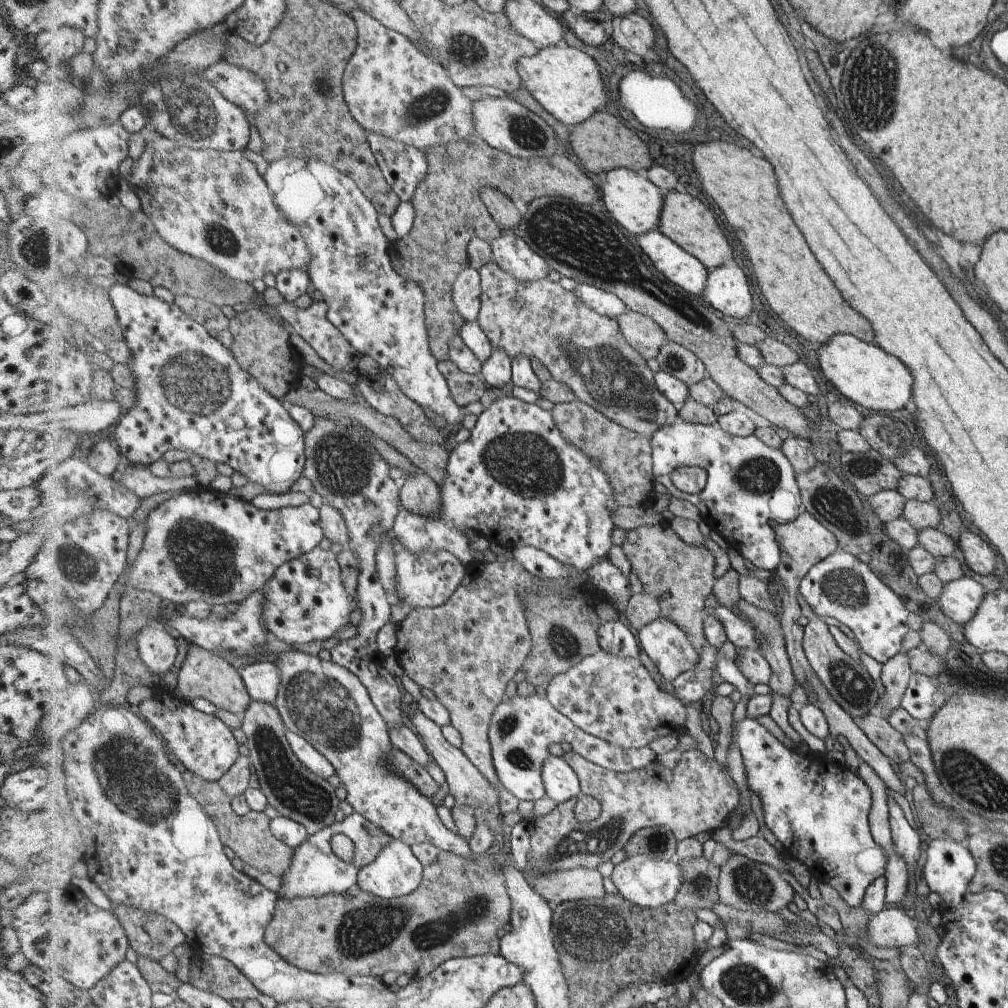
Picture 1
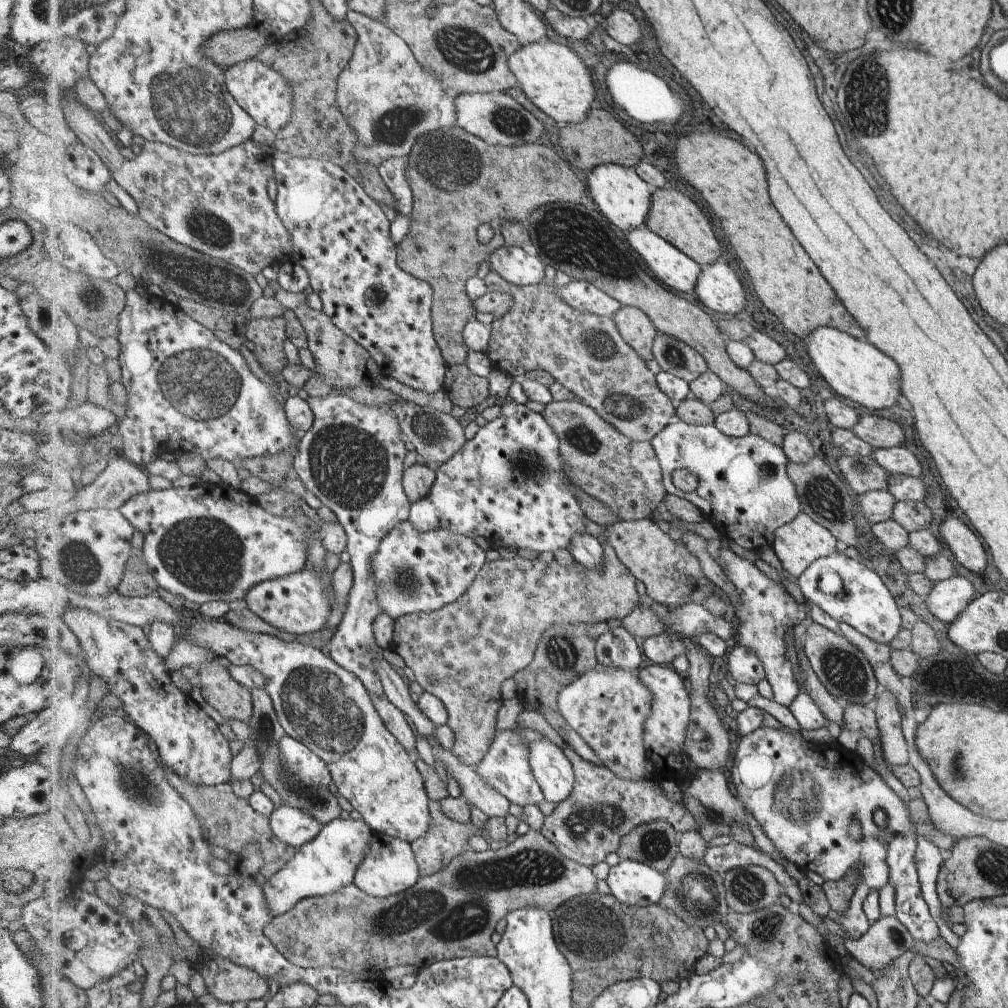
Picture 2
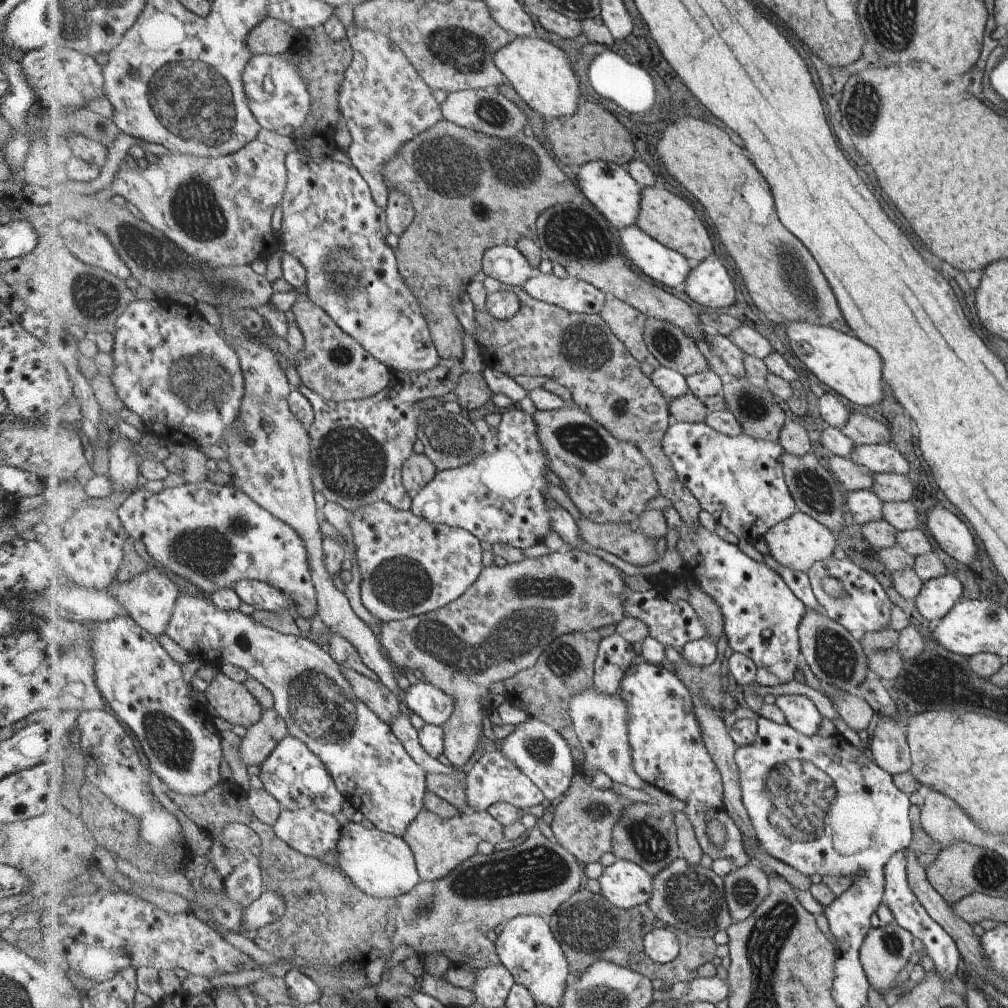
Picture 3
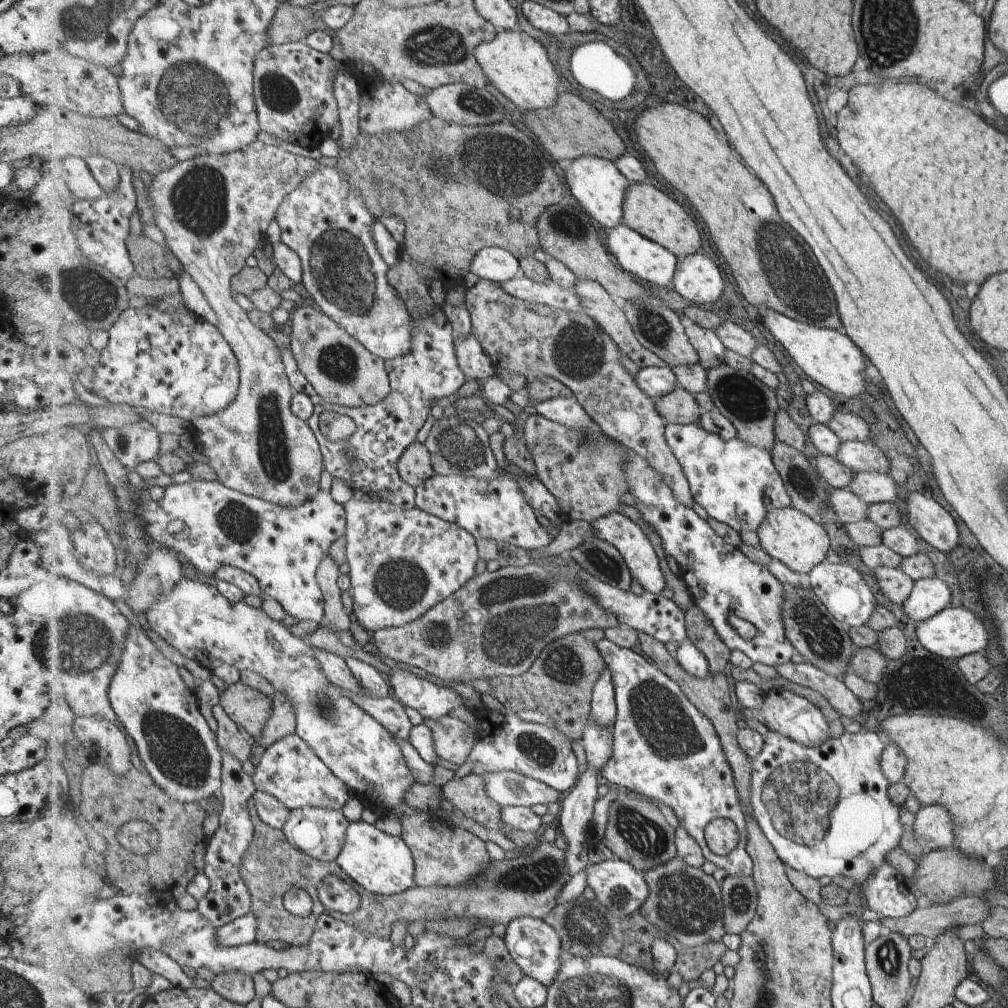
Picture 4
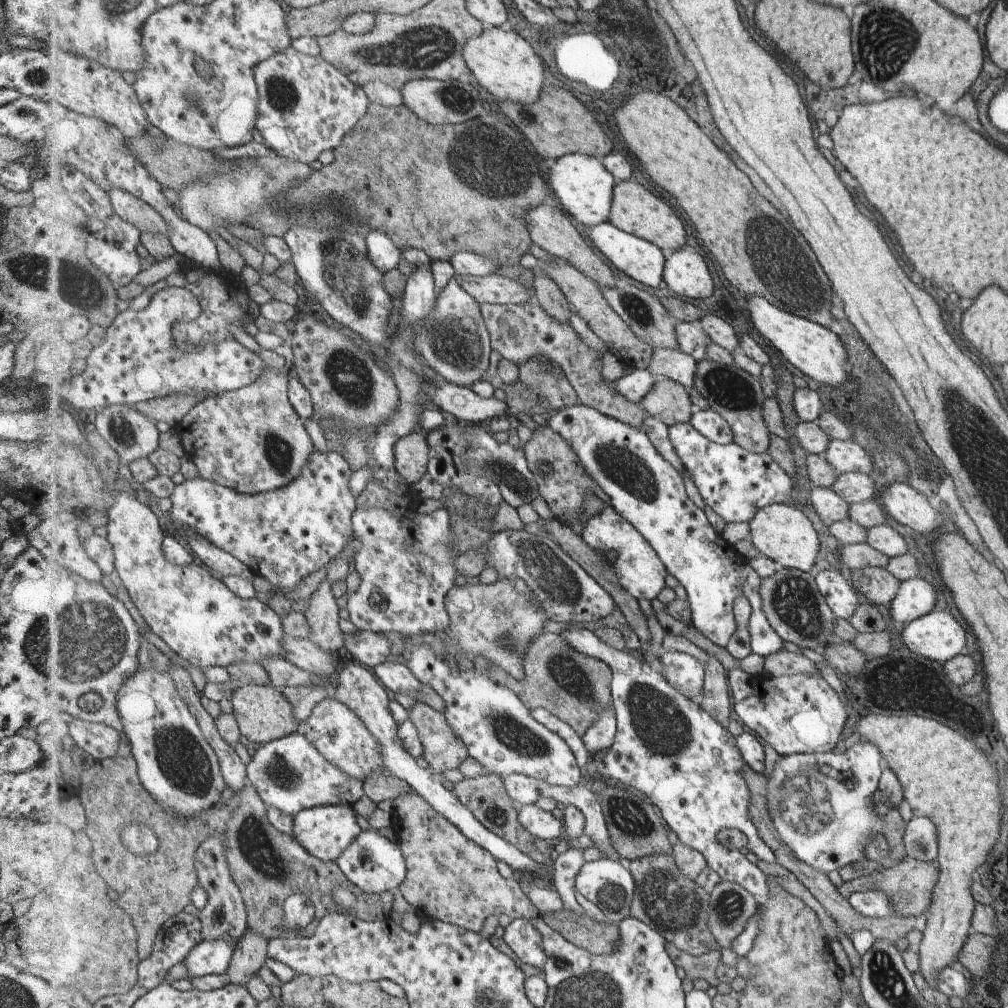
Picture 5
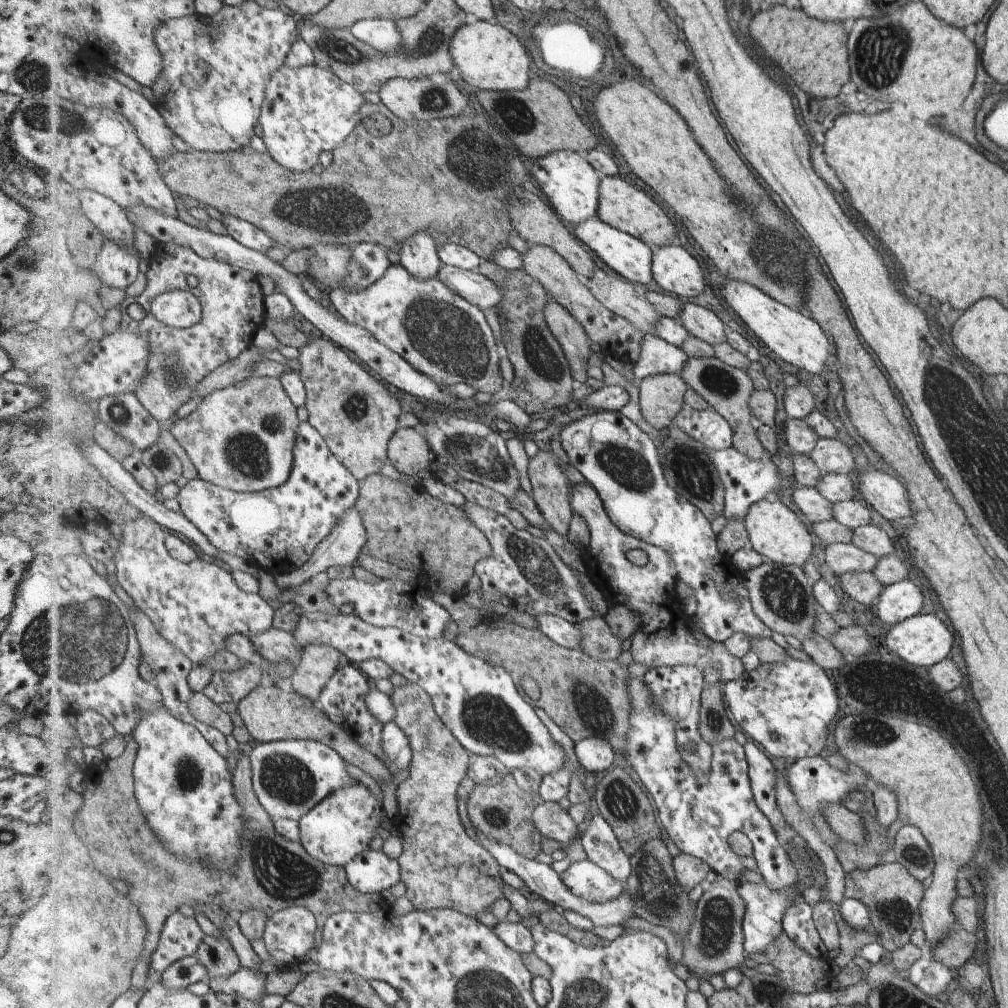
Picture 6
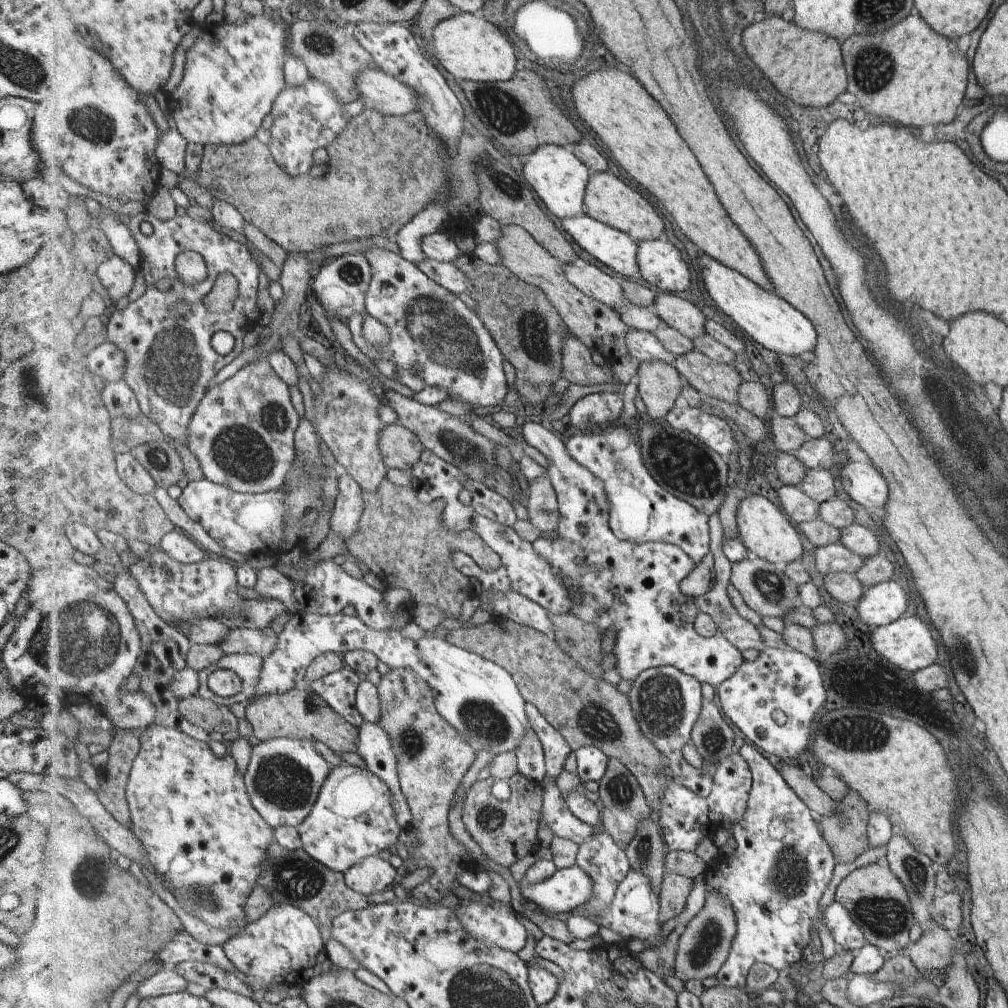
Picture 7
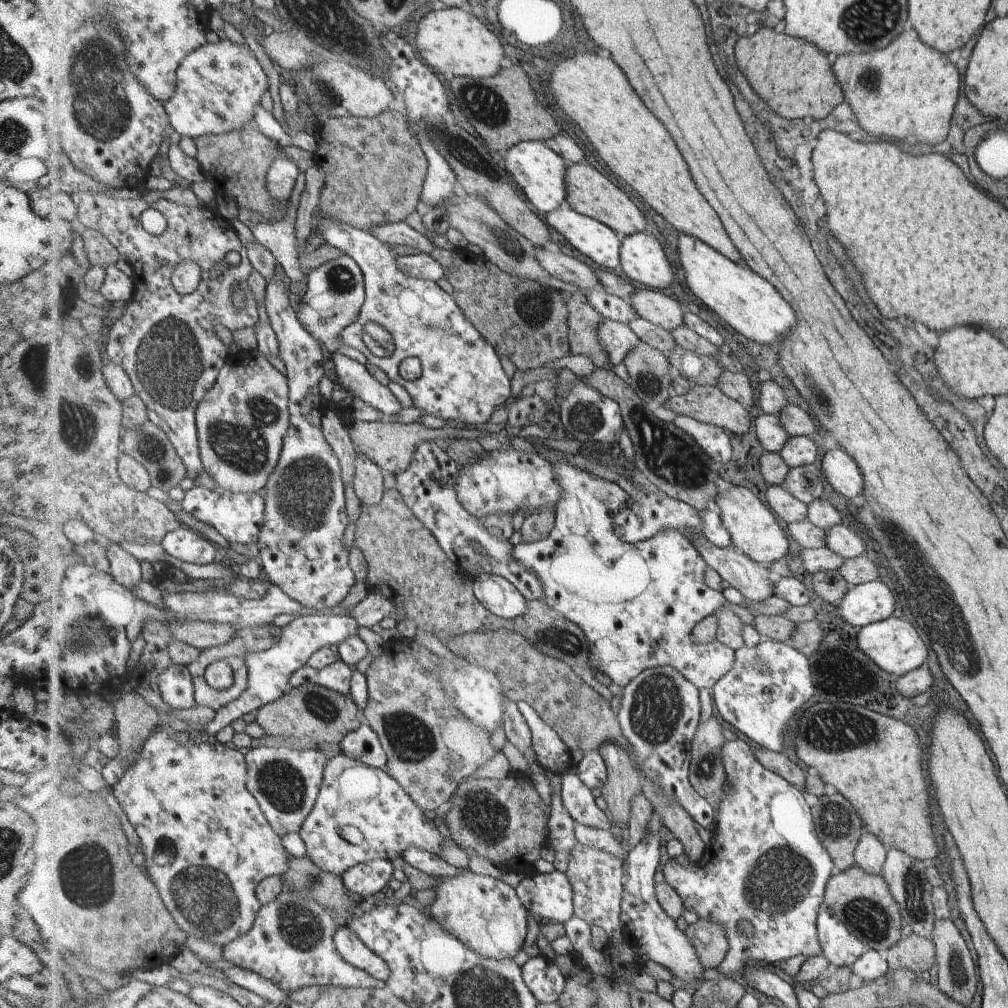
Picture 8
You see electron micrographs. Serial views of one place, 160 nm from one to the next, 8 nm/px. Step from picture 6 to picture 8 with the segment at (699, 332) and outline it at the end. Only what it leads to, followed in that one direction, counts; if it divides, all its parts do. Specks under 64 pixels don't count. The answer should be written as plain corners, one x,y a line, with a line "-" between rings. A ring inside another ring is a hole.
634,289
629,300
638,312
638,316
650,320
665,330
671,332
678,326
685,325
684,307
659,290

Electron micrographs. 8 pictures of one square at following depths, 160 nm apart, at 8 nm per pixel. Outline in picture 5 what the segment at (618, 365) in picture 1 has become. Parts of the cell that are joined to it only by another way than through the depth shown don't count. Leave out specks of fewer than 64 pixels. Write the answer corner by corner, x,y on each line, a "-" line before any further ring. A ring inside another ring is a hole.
537,301
521,305
491,305
490,302
484,302
482,309
484,321
491,332
492,348
501,356
517,364
535,356
551,357
564,370
584,405
595,407
607,416
641,429
647,412
618,393
615,382
601,380
600,353
582,342
571,325
553,318

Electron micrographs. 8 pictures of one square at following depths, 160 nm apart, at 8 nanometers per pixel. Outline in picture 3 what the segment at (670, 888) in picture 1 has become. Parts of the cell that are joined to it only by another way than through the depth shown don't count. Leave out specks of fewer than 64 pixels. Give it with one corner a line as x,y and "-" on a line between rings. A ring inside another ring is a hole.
618,859
615,864
604,867
603,874
597,879
601,893
618,909
635,908
646,905
653,892
653,879
646,870
635,862

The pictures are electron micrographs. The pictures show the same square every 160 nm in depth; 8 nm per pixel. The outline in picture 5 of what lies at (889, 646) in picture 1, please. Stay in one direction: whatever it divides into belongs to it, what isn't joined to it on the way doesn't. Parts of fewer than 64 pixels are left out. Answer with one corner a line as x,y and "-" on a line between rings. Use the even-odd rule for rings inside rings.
833,568
819,572
815,577
821,594
824,594
837,618
851,618
859,606
856,588
841,576
841,571

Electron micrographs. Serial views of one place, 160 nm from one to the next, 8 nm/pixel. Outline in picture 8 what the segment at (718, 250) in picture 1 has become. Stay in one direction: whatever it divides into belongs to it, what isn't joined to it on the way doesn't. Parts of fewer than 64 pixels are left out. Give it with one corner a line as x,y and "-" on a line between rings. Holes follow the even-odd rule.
589,162
569,163
567,170
567,202
581,214
597,219
612,228
619,236
628,237
645,231
647,220
639,206
619,188
613,180
609,180
603,172
595,170

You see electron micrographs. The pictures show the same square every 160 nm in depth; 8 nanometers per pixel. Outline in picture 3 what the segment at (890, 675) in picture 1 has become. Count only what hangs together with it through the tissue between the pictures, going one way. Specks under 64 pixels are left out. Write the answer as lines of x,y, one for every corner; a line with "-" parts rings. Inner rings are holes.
881,718
873,727
874,736
868,749
874,761
889,774
907,773
911,763
904,728

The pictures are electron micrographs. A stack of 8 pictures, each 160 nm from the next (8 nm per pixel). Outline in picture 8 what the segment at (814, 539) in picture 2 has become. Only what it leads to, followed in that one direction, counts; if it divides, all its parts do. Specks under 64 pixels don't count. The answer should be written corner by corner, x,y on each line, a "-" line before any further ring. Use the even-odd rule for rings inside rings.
731,485
723,496
716,496
715,505
719,507
726,529
731,533
732,544
756,563
767,566
773,562
788,559
789,538
779,526
775,514
757,498
749,488

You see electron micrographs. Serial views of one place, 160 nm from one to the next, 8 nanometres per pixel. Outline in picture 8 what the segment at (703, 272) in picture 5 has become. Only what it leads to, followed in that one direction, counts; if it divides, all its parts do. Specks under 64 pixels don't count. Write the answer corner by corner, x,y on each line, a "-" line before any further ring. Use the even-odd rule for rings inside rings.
645,231
622,239
620,264
623,272
645,286
659,290
669,288
675,272
661,242

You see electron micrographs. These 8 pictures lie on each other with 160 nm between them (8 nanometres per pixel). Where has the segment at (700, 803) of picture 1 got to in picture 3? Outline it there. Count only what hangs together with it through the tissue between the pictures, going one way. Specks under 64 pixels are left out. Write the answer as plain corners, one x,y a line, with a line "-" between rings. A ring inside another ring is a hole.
577,771
569,792
557,805
551,824
554,840
559,841
583,866
596,863
605,853
612,852
612,840
616,824
629,802
617,796
612,788
599,789
589,783
583,772

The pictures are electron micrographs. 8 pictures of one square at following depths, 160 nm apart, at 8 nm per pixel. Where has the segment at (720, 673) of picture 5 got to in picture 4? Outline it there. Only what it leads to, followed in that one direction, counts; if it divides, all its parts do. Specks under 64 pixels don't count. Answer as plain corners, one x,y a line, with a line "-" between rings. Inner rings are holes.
693,604
693,608
684,614
687,640
691,644
695,644
707,657
711,674
722,673
730,662
732,650
721,640
715,627
699,608
699,605

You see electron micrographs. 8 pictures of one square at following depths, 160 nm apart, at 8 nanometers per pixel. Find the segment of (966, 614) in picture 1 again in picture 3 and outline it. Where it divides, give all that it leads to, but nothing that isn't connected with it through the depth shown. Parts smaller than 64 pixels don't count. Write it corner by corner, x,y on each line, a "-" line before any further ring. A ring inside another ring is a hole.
943,573
937,578
922,582
914,604
925,620
936,623
952,609
960,596
962,591
959,581

